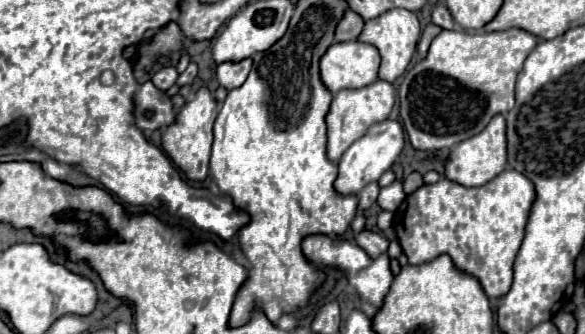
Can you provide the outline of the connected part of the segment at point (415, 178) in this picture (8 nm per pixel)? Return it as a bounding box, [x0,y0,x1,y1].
[403,171,424,195]

